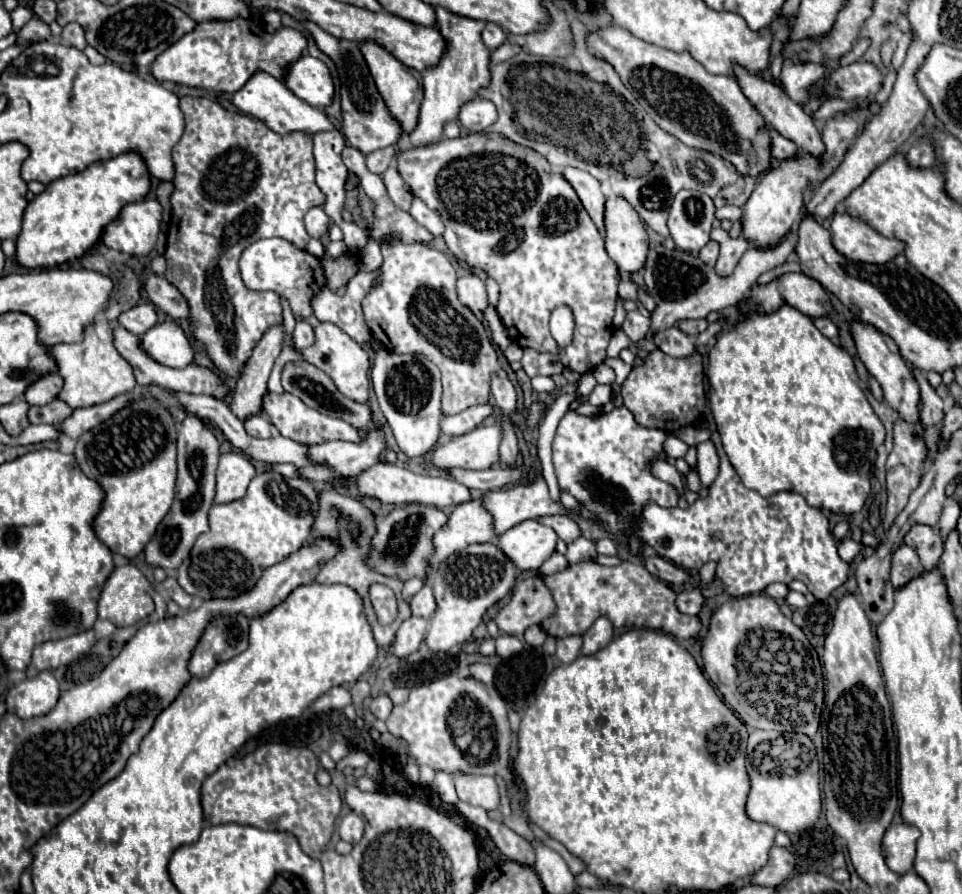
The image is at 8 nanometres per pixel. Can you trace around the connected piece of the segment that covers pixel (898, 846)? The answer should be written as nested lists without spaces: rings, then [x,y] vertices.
[[[906,822],[892,824],[886,830],[882,840],[882,852],[890,870],[894,870],[896,874],[904,874],[912,870],[918,838],[920,838],[920,830]]]

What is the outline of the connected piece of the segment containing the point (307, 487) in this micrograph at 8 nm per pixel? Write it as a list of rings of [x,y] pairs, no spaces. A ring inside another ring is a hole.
[[[264,472],[254,476],[250,482],[250,490],[242,500],[230,502],[230,504],[214,504],[208,512],[210,530],[208,534],[202,534],[192,552],[192,568],[196,570],[198,578],[210,588],[212,598],[232,598],[242,594],[244,590],[250,590],[256,580],[260,578],[262,570],[284,560],[292,552],[296,552],[308,538],[318,514],[318,490],[304,478],[284,478],[274,472]]]

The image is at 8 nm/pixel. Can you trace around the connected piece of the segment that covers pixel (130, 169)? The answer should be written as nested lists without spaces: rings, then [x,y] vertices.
[[[134,152],[94,162],[82,172],[50,182],[46,190],[26,206],[22,232],[16,238],[16,262],[28,270],[44,270],[82,258],[96,244],[104,226],[120,214],[122,206],[136,202],[136,198],[146,198],[148,190],[148,168]]]

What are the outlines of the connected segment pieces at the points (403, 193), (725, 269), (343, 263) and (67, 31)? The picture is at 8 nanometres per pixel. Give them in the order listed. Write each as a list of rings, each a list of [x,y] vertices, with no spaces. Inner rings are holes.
[[[390,166],[384,174],[382,174],[382,178],[384,178],[384,186],[386,186],[386,190],[388,190],[388,196],[390,196],[390,200],[396,204],[396,208],[402,208],[402,210],[406,210],[406,202],[408,202],[408,208],[410,208],[410,202],[412,202],[412,192],[408,190],[408,186],[406,186],[406,182],[402,180],[402,178],[394,178],[394,166]]]
[[[713,228],[710,234],[710,239],[718,242],[720,246],[720,256],[718,256],[718,262],[716,262],[716,272],[718,274],[730,274],[734,270],[734,266],[738,264],[738,260],[742,258],[742,254],[752,248],[754,244],[744,238],[744,236],[738,236],[738,238],[732,238],[724,228]]]
[[[340,256],[340,258],[322,258],[322,268],[326,274],[326,286],[330,290],[338,290],[348,284],[348,280],[358,272],[358,264],[354,256]]]
[[[70,22],[64,26],[62,30],[62,36],[60,36],[66,44],[78,48],[78,50],[84,50],[86,48],[86,36],[84,36],[84,28],[78,24],[78,22]]]

